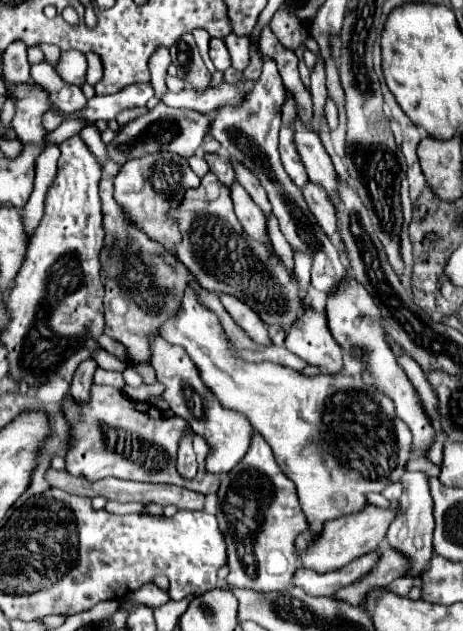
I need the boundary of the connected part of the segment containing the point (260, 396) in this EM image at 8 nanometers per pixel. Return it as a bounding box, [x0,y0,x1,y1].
[161,287,411,539]

